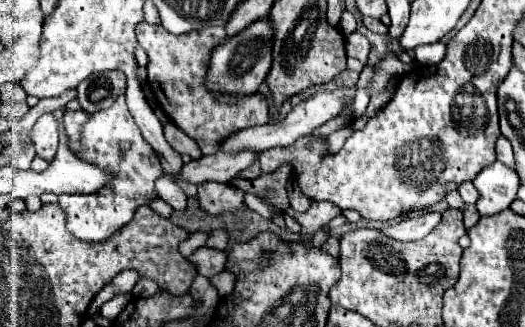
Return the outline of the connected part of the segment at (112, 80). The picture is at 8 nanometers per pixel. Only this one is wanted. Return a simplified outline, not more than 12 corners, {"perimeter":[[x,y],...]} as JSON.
{"perimeter":[[102,71],[78,85],[84,111],[108,109],[126,89],[122,71]]}

